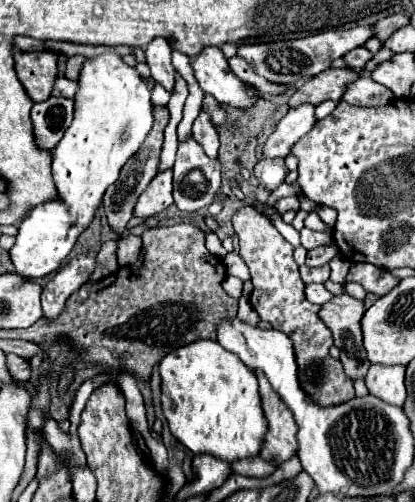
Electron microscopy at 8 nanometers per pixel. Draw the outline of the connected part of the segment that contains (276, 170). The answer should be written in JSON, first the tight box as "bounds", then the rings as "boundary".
{"bounds":[255,159,287,191],"boundary":[[[261,159],[255,165],[255,177],[261,185],[265,185],[269,191],[279,187],[285,181],[287,167],[283,159]]]}

